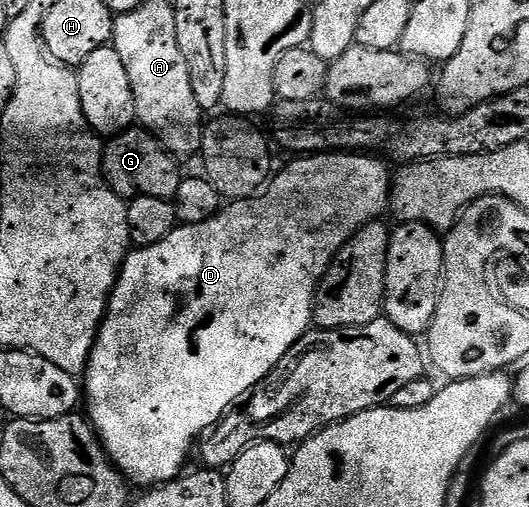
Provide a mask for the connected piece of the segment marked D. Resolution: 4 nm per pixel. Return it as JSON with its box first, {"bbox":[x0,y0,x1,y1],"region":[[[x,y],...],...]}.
{"bbox":[86,151,390,490],"region":[[[343,151],[325,152],[323,154],[304,154],[293,164],[288,164],[274,176],[276,188],[267,189],[268,196],[261,200],[248,200],[245,204],[232,204],[211,216],[201,224],[180,224],[172,229],[162,242],[154,242],[145,248],[129,251],[120,267],[120,277],[112,287],[108,298],[108,311],[96,334],[96,344],[88,359],[86,381],[86,404],[88,400],[87,419],[93,424],[95,435],[104,445],[104,452],[116,465],[123,476],[133,485],[141,484],[147,490],[168,480],[175,480],[185,471],[184,463],[188,455],[193,455],[194,445],[233,407],[236,399],[247,397],[256,385],[271,374],[282,362],[282,358],[304,337],[313,323],[312,310],[316,302],[316,289],[328,273],[328,267],[336,259],[340,249],[351,241],[357,232],[369,222],[375,221],[390,204],[390,180],[384,176],[368,176],[369,157],[364,154],[345,154]]]}

